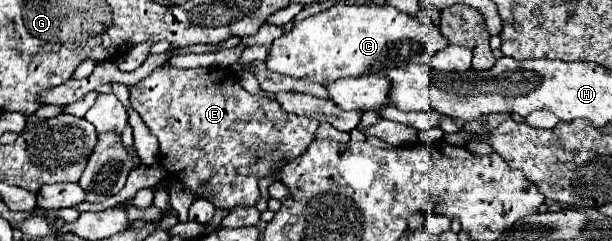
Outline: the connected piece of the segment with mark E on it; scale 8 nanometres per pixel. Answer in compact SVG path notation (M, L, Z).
M162 64L158 66L154 72L150 72L144 80L140 80L138 84L130 86L130 102L134 106L134 110L140 114L140 118L144 120L144 124L150 128L150 132L158 138L158 144L160 144L160 164L166 168L168 172L168 178L176 178L176 180L182 180L186 186L192 188L192 192L200 198L208 198L214 206L218 208L224 208L224 210L232 210L236 206L254 206L256 200L260 198L260 192L258 192L258 178L266 176L266 172L270 170L270 166L282 166L284 162L300 156L308 144L314 140L314 132L318 128L318 122L314 118L306 118L306 116L296 116L296 114L288 114L282 110L282 106L276 102L276 100L268 100L264 96L252 96L248 94L234 76L228 76L224 78L224 68L176 68L176 66L170 66L170 64Z

